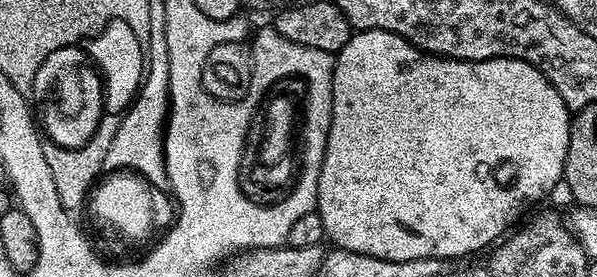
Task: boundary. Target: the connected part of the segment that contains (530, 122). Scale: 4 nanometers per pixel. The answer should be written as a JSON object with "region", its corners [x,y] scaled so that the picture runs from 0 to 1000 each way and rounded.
{"region":[[[605,105],[591,116],[590,137],[580,155],[580,170],[573,170],[570,188],[561,195],[561,217],[563,238],[558,249],[558,426],[553,440],[551,498],[546,502],[546,545],[543,549],[539,603],[533,632],[533,718],[529,722],[528,751],[528,765],[534,769],[539,791],[544,859],[551,874],[556,866],[554,881],[561,895],[578,899],[580,906],[600,906],[600,921],[626,921],[626,935],[653,935],[655,942],[714,935],[715,928],[755,935],[755,928],[777,928],[782,913],[797,913],[802,899],[814,895],[812,903],[816,903],[819,892],[829,888],[873,794],[869,783],[889,740],[901,736],[905,722],[910,729],[916,715],[920,690],[928,675],[928,661],[935,661],[943,643],[945,592],[948,588],[948,531],[955,502],[955,397],[950,372],[941,357],[941,343],[935,343],[935,329],[928,329],[928,314],[921,296],[894,242],[888,242],[888,227],[869,220],[868,213],[854,213],[853,206],[829,206],[812,220],[769,220],[759,206],[734,206],[727,191],[709,191],[698,162],[673,141],[673,126],[660,126],[653,112],[640,112],[638,105]]]}

